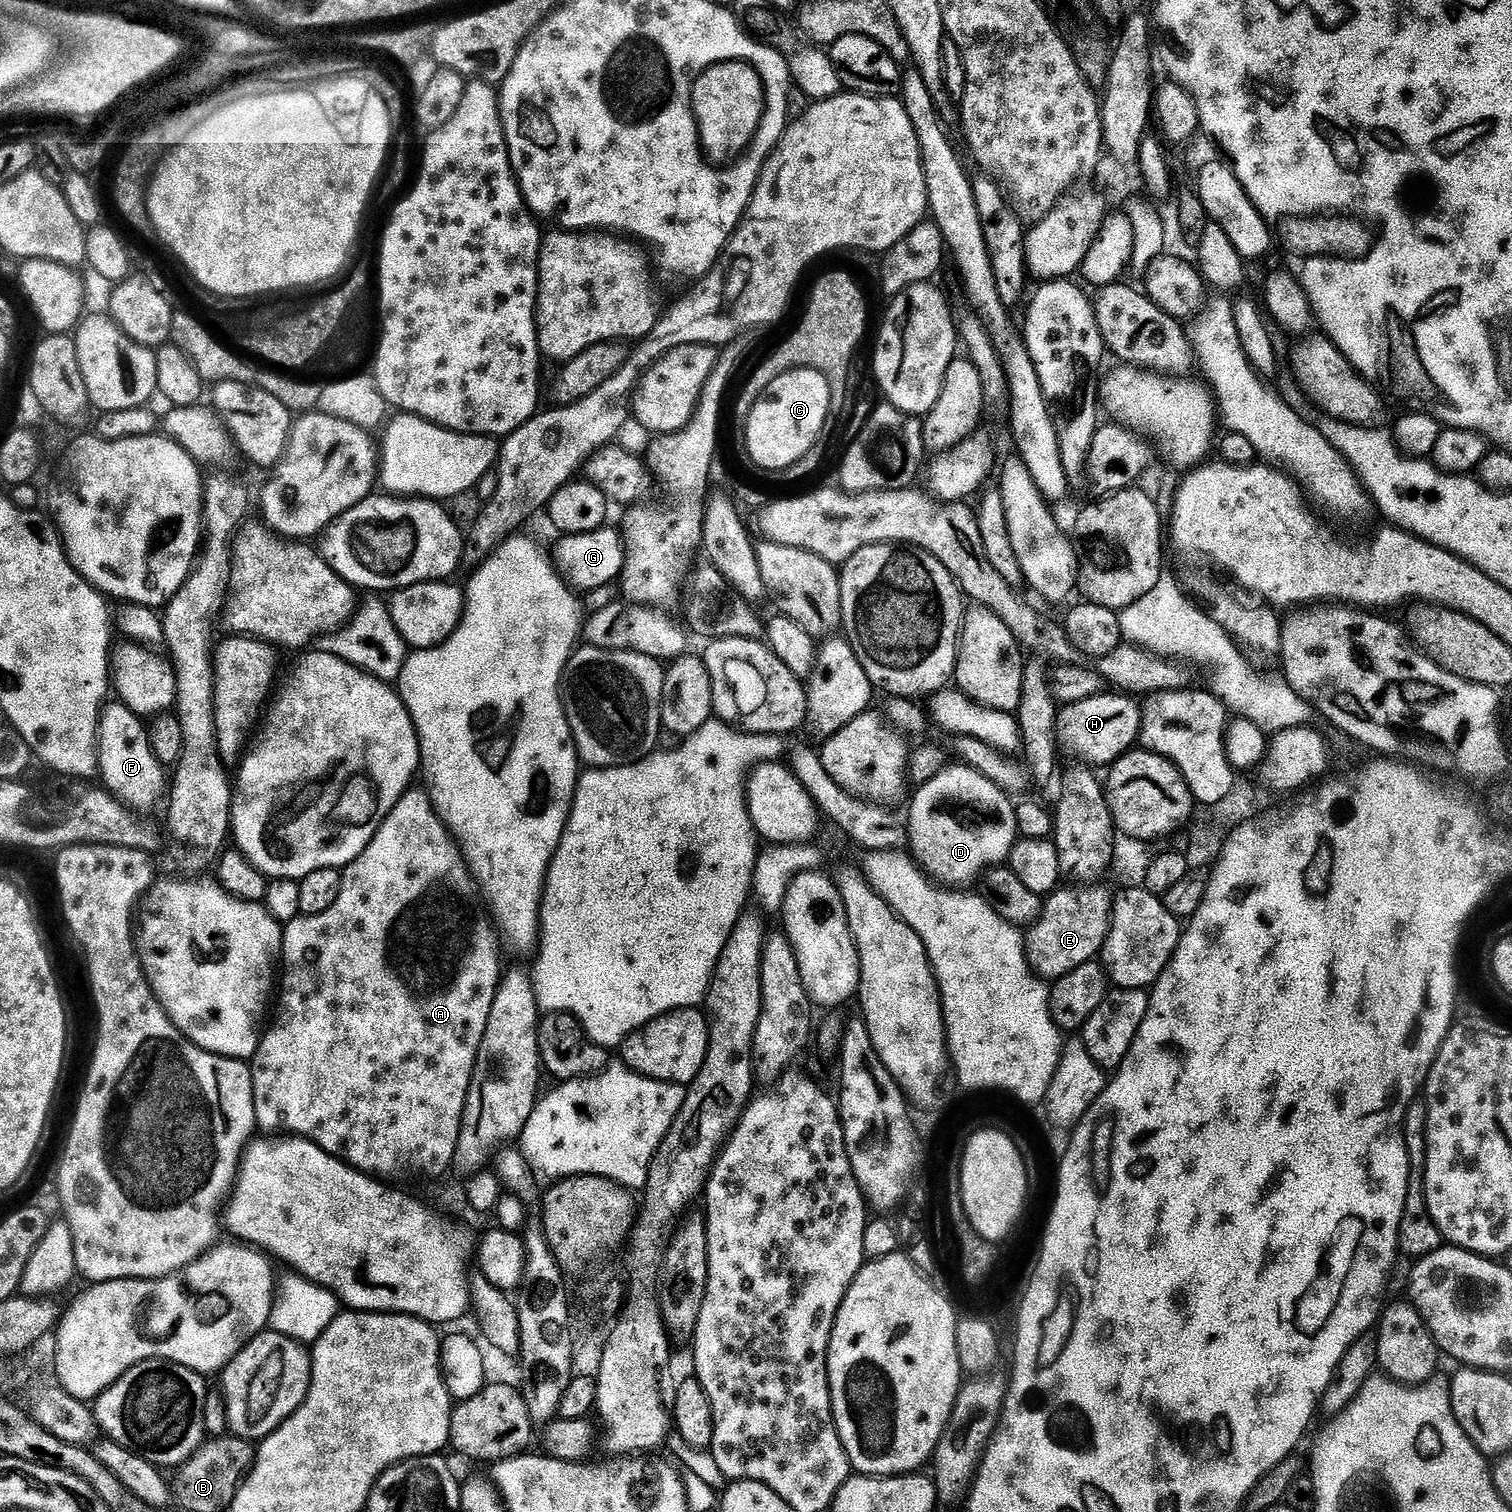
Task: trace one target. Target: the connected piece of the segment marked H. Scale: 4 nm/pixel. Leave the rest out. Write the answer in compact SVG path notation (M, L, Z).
M1095 694L1077 704L1061 707L1058 712L1058 728L1068 739L1068 744L1082 757L1090 760L1091 765L1104 764L1110 766L1119 756L1133 751L1137 747L1142 725L1142 708L1135 704L1128 694L1112 694L1102 696Z

